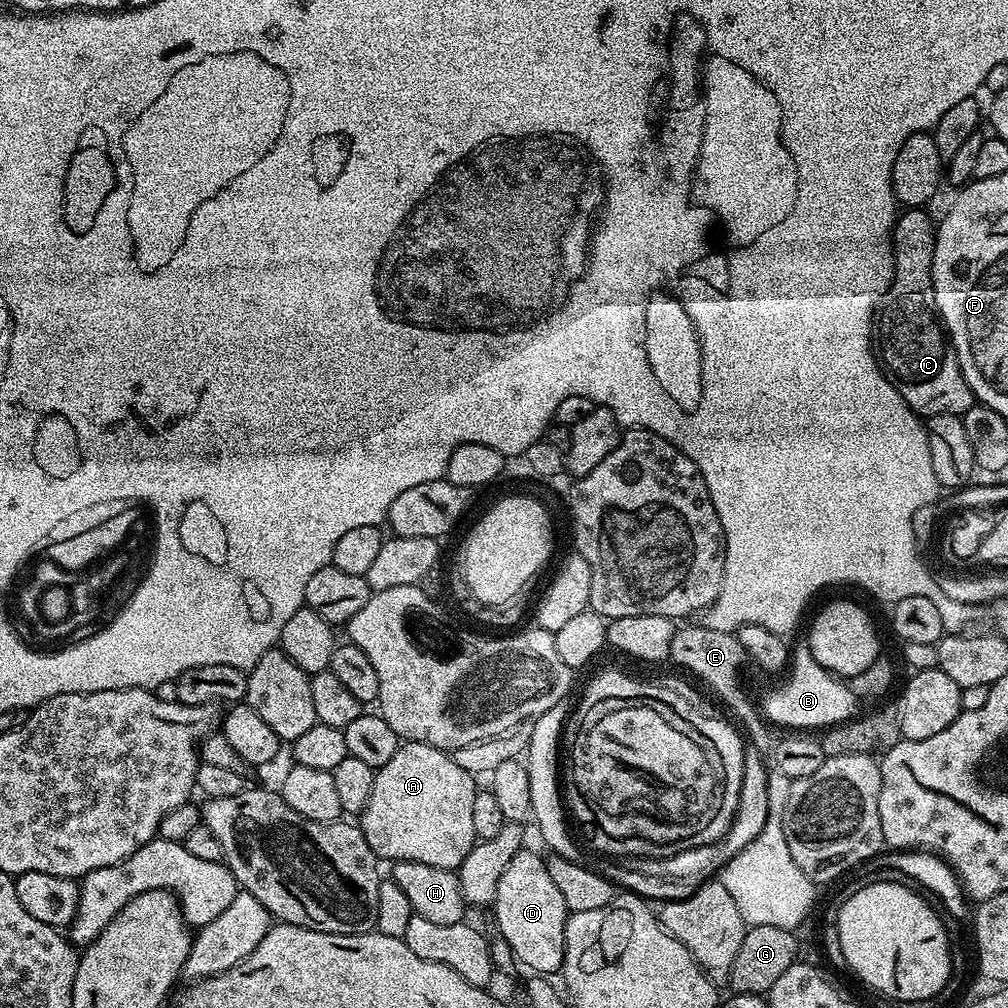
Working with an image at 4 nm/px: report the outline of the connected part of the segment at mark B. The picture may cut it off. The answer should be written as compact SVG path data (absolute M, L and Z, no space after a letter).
M807 643L793 647L790 652L790 667L777 688L772 688L764 696L762 716L772 724L781 724L784 730L827 730L834 724L843 724L857 715L857 696L848 689L843 679L837 678L826 671L814 658Z

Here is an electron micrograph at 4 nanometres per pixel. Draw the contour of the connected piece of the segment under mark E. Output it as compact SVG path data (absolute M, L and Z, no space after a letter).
M697 622L689 628L677 627L674 634L674 642L670 646L671 663L678 667L693 672L702 683L708 688L713 688L720 695L720 700L740 720L745 720L750 727L756 728L762 724L762 716L752 705L748 692L744 689L744 664L749 663L748 655L744 653L744 647L739 635L714 630Z

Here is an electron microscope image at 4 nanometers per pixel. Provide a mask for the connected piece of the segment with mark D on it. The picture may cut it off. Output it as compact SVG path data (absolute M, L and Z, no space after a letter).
M521 850L514 854L514 858L510 858L510 866L506 866L506 870L502 870L502 878L498 878L498 894L494 905L496 924L500 927L498 934L509 944L515 959L529 968L529 973L559 973L564 966L564 931L570 913L566 902L562 902L558 886L554 886L550 878L547 859L543 855L540 857L536 852L528 851Z

